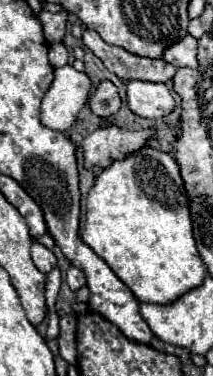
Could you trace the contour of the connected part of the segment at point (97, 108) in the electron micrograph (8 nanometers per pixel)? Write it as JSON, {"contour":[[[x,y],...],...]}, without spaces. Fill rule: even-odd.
{"contour":[[[103,79],[97,85],[95,93],[89,97],[89,107],[99,117],[111,117],[111,115],[115,115],[119,111],[119,107],[121,107],[121,99],[119,99],[117,87],[111,81]]]}

